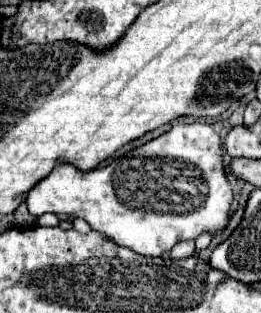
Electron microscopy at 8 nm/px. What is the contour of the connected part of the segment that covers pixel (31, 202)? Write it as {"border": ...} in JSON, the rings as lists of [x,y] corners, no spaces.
{"border":[[[206,123],[174,125],[168,133],[132,149],[128,155],[114,159],[106,167],[92,171],[76,171],[72,163],[60,163],[26,195],[30,215],[40,217],[42,213],[70,215],[84,219],[94,231],[112,239],[120,247],[128,247],[146,257],[160,257],[184,239],[196,239],[202,231],[220,233],[228,223],[228,207],[232,201],[232,189],[226,181],[222,167],[222,141],[214,129]]]}

